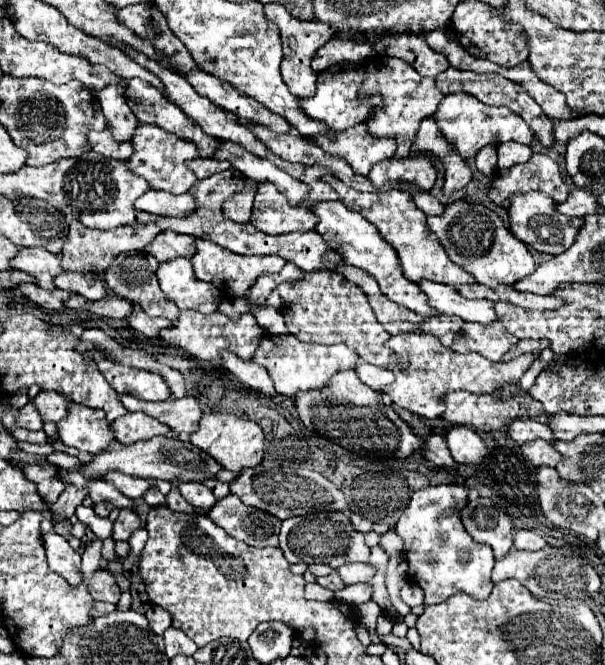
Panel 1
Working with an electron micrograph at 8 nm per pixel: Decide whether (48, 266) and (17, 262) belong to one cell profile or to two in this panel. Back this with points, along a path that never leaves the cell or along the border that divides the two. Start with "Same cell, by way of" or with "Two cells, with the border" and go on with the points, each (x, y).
Same cell, by way of (33, 261)

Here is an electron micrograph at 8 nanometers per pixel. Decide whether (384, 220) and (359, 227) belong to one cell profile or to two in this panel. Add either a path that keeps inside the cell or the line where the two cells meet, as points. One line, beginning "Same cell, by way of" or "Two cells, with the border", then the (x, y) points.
Two cells, with the border (341, 200), (348, 209), (360, 213), (360, 215), (363, 215), (372, 225), (378, 228), (382, 239), (385, 239), (386, 243), (393, 247), (398, 258)

